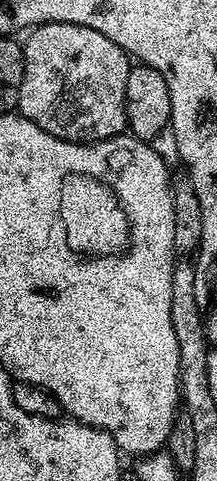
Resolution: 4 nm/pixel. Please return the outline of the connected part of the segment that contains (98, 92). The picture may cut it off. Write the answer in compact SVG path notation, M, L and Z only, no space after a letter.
M67 21L31 28L28 36L22 45L24 79L16 106L21 116L65 141L93 143L127 132L124 87L132 64L129 53L108 35Z

